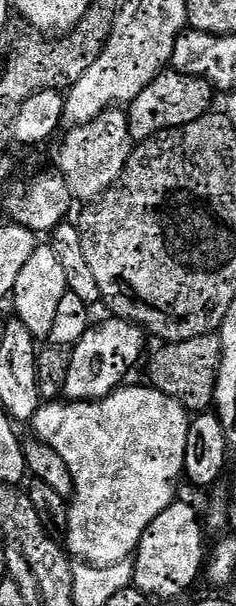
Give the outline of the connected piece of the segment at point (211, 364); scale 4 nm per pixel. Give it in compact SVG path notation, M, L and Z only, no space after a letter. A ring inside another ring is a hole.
M219 335L199 336L196 340L168 342L152 360L151 383L160 392L174 398L189 413L204 414L213 407L216 399L216 383L220 373Z

